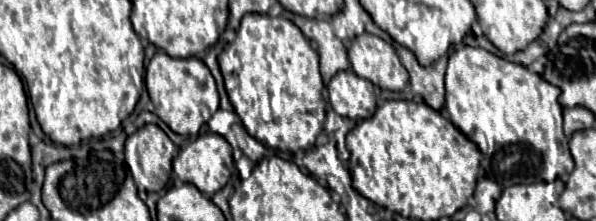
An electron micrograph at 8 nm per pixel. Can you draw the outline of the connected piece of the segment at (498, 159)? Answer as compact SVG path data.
M461 46L449 56L445 90L445 112L449 120L481 150L481 166L485 168L487 178L499 182L499 186L503 188L543 180L553 182L557 178L563 182L567 180L567 176L573 170L573 158L567 146L567 138L563 134L563 108L559 104L561 90L557 86L549 84L545 78L527 70L525 66L507 62L483 48Z

